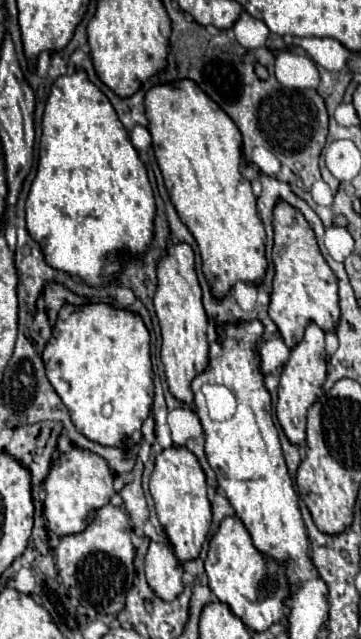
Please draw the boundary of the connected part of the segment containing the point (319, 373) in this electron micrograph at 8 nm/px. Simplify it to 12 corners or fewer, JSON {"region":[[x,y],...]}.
{"region":[[310,322],[290,350],[276,416],[292,444],[326,380],[324,330]]}

